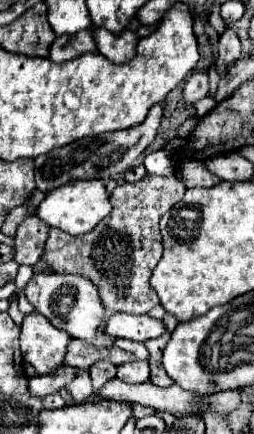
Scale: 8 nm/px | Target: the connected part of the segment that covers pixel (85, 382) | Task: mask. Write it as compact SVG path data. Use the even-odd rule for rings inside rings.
M79 370L77 378L73 382L69 382L65 386L65 390L69 392L69 396L77 402L77 404L83 404L91 394L93 394L93 386L91 386L91 376L87 370Z

